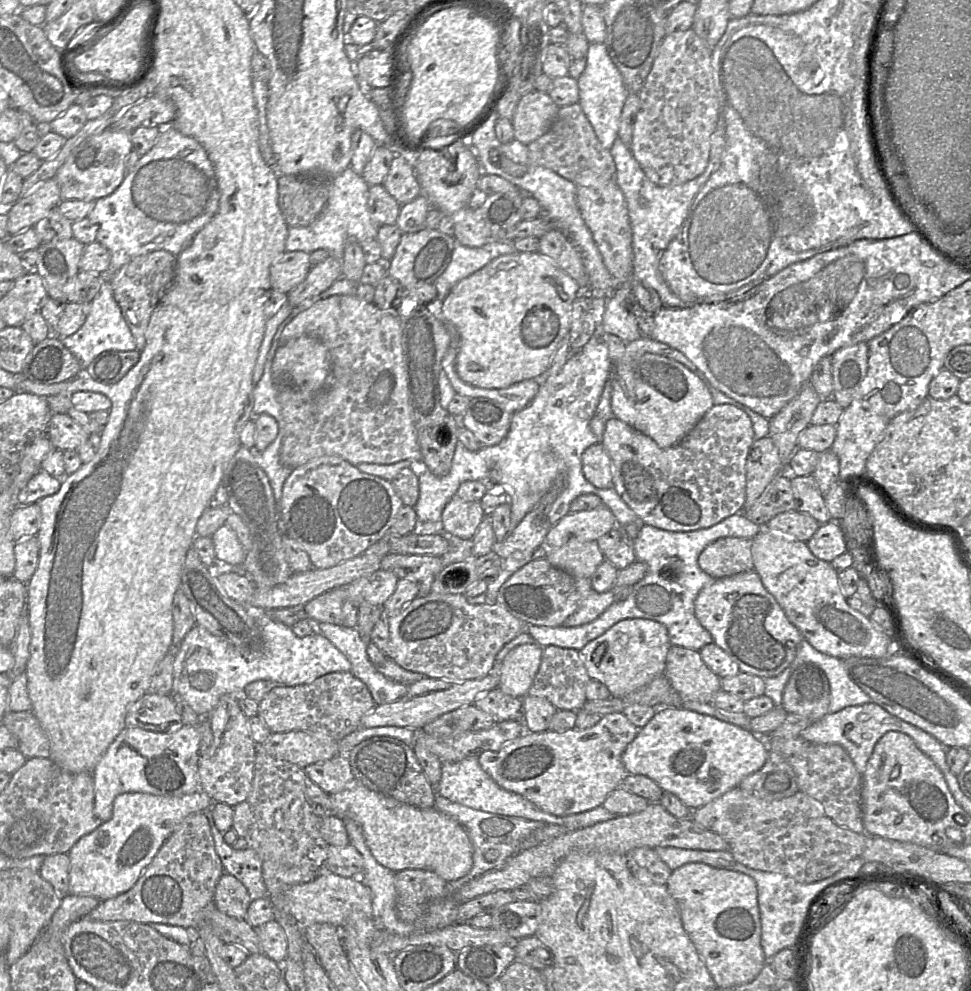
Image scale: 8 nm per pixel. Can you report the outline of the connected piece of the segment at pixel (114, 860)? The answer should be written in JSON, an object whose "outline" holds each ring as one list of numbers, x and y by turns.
{"outline":[[203,790,181,796,159,796,144,792,125,792,115,797,111,817,92,832,82,836,67,853,69,866,69,894,92,896,105,901,128,891,149,865,161,845,185,817,211,808,214,800]]}

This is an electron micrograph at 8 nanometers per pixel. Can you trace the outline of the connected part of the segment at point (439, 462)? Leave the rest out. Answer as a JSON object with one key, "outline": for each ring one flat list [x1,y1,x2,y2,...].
{"outline":[[402,294,397,296,392,307,386,310,396,317,402,330,403,366,406,372,408,403,412,422,422,453,422,461,436,476,442,477,450,472,454,452,458,443,459,418,450,414,440,405,438,385,441,362,450,345,450,334,417,298]]}

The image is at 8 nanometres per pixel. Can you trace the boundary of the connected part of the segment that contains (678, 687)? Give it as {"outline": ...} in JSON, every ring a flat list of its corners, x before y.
{"outline":[[684,647,669,648,664,675,680,696,689,700,711,703,714,695,721,690,721,678,704,663,699,651]]}

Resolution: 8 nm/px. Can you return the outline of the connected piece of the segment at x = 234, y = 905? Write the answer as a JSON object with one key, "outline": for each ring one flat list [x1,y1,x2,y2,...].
{"outline":[[220,875,214,890,214,902,223,914,244,920,251,898,245,886,234,876]]}

